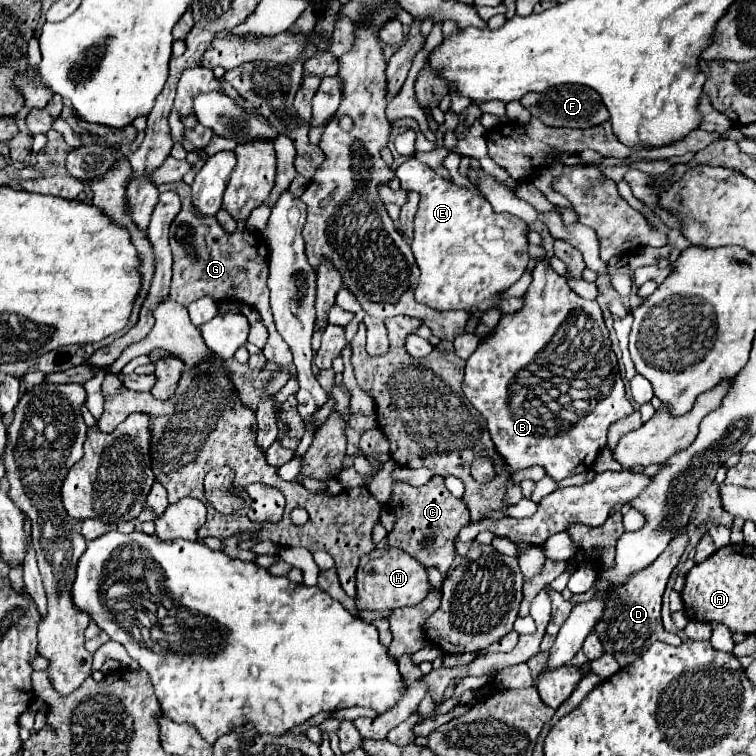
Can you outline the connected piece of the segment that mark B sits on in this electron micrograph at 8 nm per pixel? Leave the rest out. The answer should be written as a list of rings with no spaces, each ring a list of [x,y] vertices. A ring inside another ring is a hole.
[[[539,261],[533,269],[533,283],[529,285],[529,289],[525,293],[525,307],[517,315],[501,317],[501,321],[499,321],[497,329],[493,331],[493,335],[489,339],[485,339],[483,343],[479,343],[477,351],[467,359],[465,379],[463,379],[463,393],[465,393],[467,401],[485,417],[487,429],[491,433],[491,441],[493,441],[497,453],[503,457],[509,471],[523,471],[523,469],[529,469],[529,467],[543,467],[545,475],[551,477],[553,481],[561,481],[565,477],[571,477],[571,475],[577,475],[577,473],[583,473],[587,469],[591,469],[591,465],[597,459],[599,451],[607,443],[607,427],[611,423],[615,423],[617,419],[623,419],[623,417],[633,413],[633,405],[625,395],[623,379],[621,379],[621,373],[619,373],[619,367],[617,367],[617,357],[611,349],[609,331],[603,323],[603,315],[601,315],[599,305],[595,301],[587,301],[587,299],[579,297],[577,293],[573,293],[569,289],[567,281],[563,277],[559,277],[553,269],[545,271],[545,261]]]

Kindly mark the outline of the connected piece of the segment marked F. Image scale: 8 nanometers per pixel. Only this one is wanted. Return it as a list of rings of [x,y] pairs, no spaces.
[[[561,85],[561,87],[553,87],[549,91],[543,91],[543,93],[527,93],[527,95],[523,95],[523,99],[519,103],[525,109],[529,109],[529,113],[533,117],[541,119],[549,127],[589,129],[589,127],[595,127],[609,119],[609,111],[601,103],[599,95],[583,85]]]

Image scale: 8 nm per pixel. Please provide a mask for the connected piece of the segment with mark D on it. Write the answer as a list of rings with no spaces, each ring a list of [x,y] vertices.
[[[679,533],[669,543],[669,547],[657,557],[657,561],[653,561],[643,571],[635,573],[627,585],[619,587],[607,597],[607,609],[603,619],[597,623],[595,633],[599,635],[605,651],[613,655],[621,667],[627,667],[629,663],[639,659],[655,641],[663,641],[672,646],[679,646],[679,643],[683,642],[678,635],[667,633],[661,625],[661,597],[671,571],[675,569],[675,565],[679,563],[679,557],[685,551],[685,545],[687,545],[687,535]]]

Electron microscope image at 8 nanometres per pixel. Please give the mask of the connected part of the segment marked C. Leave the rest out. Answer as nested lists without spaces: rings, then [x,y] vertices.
[[[433,477],[423,487],[393,483],[393,499],[389,503],[389,509],[397,515],[397,525],[387,535],[389,545],[413,555],[425,567],[439,567],[439,571],[445,575],[455,555],[455,537],[459,529],[469,523],[467,505],[447,491],[445,479]]]

